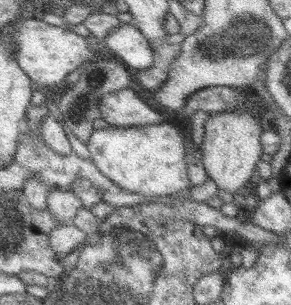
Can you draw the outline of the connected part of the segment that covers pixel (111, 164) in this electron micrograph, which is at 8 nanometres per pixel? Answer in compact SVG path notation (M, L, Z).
M163 122L149 126L95 129L85 144L93 165L113 185L147 197L173 196L190 187L185 173L184 153L189 147L175 127Z

